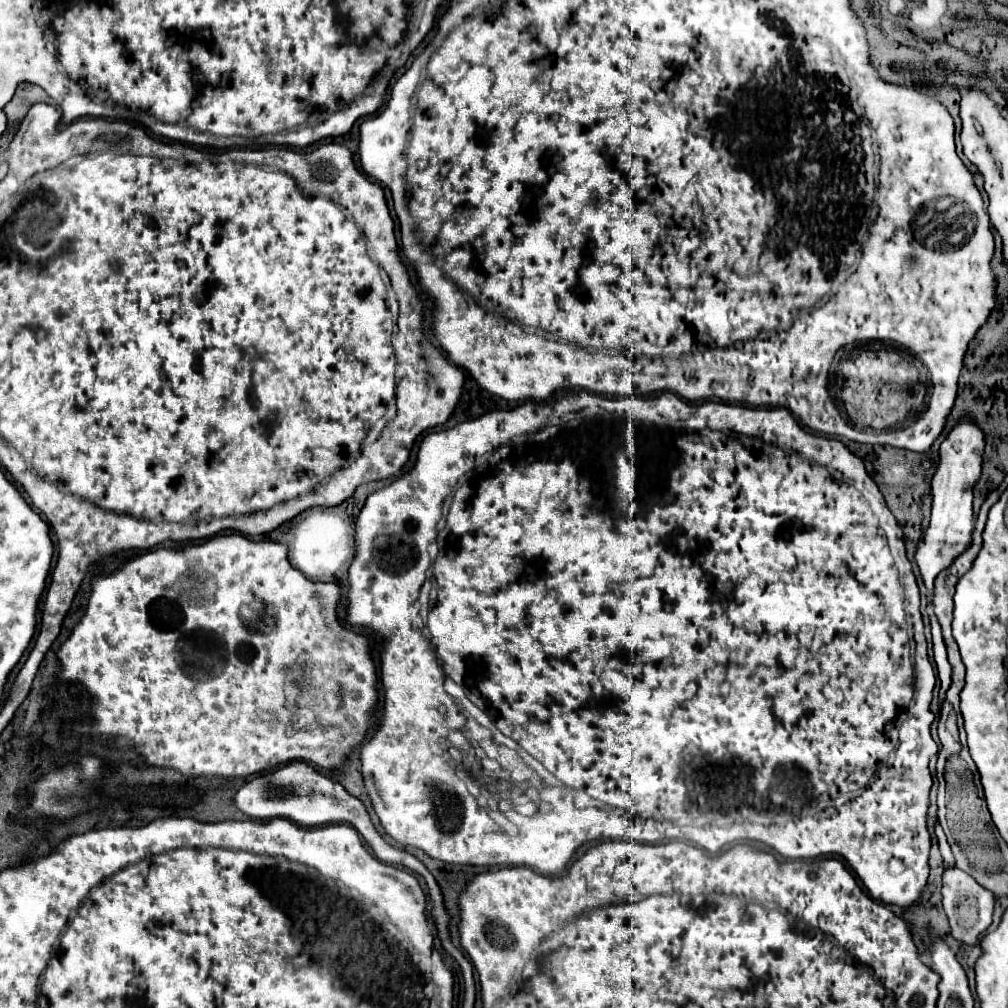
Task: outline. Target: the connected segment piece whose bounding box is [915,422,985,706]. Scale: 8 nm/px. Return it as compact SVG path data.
M959 422L943 440L939 450L939 468L931 480L931 492L933 492L933 506L931 506L931 520L923 534L921 544L915 552L915 562L921 570L921 576L927 586L927 614L931 622L931 634L933 634L933 654L937 664L937 676L939 676L939 706L945 702L945 694L951 686L951 664L947 660L947 648L943 642L941 626L937 622L937 616L933 612L933 590L935 590L935 578L941 574L941 570L947 570L965 550L971 548L971 532L973 532L973 486L981 474L981 460L983 460L983 434L973 426L973 422Z

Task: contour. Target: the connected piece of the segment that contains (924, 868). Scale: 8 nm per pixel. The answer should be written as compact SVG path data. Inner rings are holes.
M580 390L580 391L578 391L578 392L575 392L575 391L569 391L569 392L567 392L567 393L564 393L564 394L563 394L563 395L562 395L562 396L560 396L560 397L559 397L559 398L558 398L558 399L557 399L557 400L555 400L555 401L554 401L554 402L553 402L553 403L552 403L552 404L549 404L549 405L546 405L546 406L545 406L545 402L533 402L533 400L529 400L529 402L525 402L525 404L521 404L521 406L517 406L517 408L513 408L513 410L495 410L495 412L489 412L489 414L483 414L483 416L479 416L479 418L475 418L475 420L467 420L467 422L461 422L461 424L457 424L457 426L455 426L455 428L449 428L449 430L441 430L441 432L433 432L433 434L435 434L435 436L437 436L437 440L435 440L435 438L433 438L433 440L431 440L431 436L433 436L433 434L429 434L429 436L425 436L425 438L423 438L423 442L421 442L421 446L419 446L419 452L417 452L417 460L415 460L415 464L413 464L413 466L411 466L411 468L409 468L409 470L407 470L407 472L403 472L403 474L401 474L401 475L400 475L400 476L399 476L399 477L397 477L397 478L395 478L395 480L393 480L393 482L391 482L391 484L387 484L387 486L385 486L385 488L381 488L381 490L377 490L377 492L373 492L373 494L369 494L369 496L367 496L367 502L365 502L365 506L363 506L363 508L361 508L361 514L359 514L359 518L356 518L356 528L355 528L355 540L356 540L356 555L355 555L355 560L353 560L353 564L351 564L351 566L350 566L350 568L349 568L349 590L347 590L347 610L345 610L345 620L347 620L347 622L349 622L349 624L351 624L351 626L357 626L357 628L367 628L367 630L369 630L369 632L375 632L375 638L377 638L377 640L379 640L379 658L381 658L381 684L383 684L383 690L385 690L385 702L383 702L383 710L381 710L381 718L379 718L379 726L377 726L377 728L375 728L375 732L373 732L373 736L371 736L371 738L369 738L369 740L365 740L365 742L363 742L363 744L361 744L361 754L359 754L359 760L361 760L361 774L363 774L363 782L365 782L365 788L367 788L367 794L369 794L369 798L371 798L371 800L373 800L373 808L375 808L375 812L377 812L377 816L379 816L379 820L381 820L381 824L383 824L383 828L385 828L385 832L387 832L387 834L389 834L389 836L391 836L391 838L395 838L395 840L397 840L397 842L399 842L399 844L403 844L403 846L415 846L415 848L421 848L421 850L423 850L423 852L427 852L427 854L429 854L429 856L431 856L431 858L437 858L437 860L441 860L441 862L449 862L449 864L471 864L471 866L527 866L527 868L531 868L531 870L535 870L535 872L539 872L539 874L557 874L557 872L559 872L559 870L563 870L563 868L565 868L565 864L567 864L567 862L569 862L569 860L571 860L571 856L573 856L573 852L575 852L575 850L577 850L577 848L579 848L579 846L581 846L581 844L585 844L585 842L603 842L603 840L629 840L629 838L631 838L631 840L635 840L635 842L643 842L643 844L655 844L655 842L665 842L665 840L689 840L689 842L693 842L693 844L697 844L697 846L699 846L699 848L703 848L703 850L707 850L707 852L709 852L709 854L717 854L717 852L719 852L719 850L721 850L721 848L723 848L723 846L725 846L725 844L733 844L733 842L763 842L763 844L767 844L767 846L771 846L771 848L775 848L775 850L777 850L777 852L779 852L779 854L781 854L781 856L783 856L783 858L791 858L791 860L799 860L799 858L815 858L815 856L825 856L825 854L839 854L839 856L843 856L843 858L845 858L845 860L847 860L847 862L849 862L849 864L851 864L851 866L853 866L853 870L855 870L855 872L857 872L857 874L859 874L859 878L861 878L861 880L863 880L863 884L865 884L865 888L867 888L867 892L869 892L869 894L871 894L871 896L873 896L873 898L875 898L875 900L879 900L879 902L885 902L885 904L897 904L897 906L903 906L903 908L907 908L907 906L911 906L911 904L913 904L913 902L915 902L915 900L917 900L917 898L919 898L919 894L921 894L921 890L923 890L923 886L925 886L925 882L927 882L927 876L929 876L929 866L927 866L927 858L929 858L929 846L931 846L931 838L929 838L929 832L927 832L927 804L929 804L929 788L931 788L931 784L933 784L933 782L931 782L931 772L929 772L929 758L931 758L931 756L933 756L933 754L937 754L937 744L935 744L935 740L933 740L933 738L931 738L931 732L929 732L929 728L931 728L931 722L933 722L933 721L934 721L934 714L931 714L931 710L929 710L929 700L932 700L932 692L933 692L933 689L934 689L934 686L935 686L935 682L936 682L936 678L935 678L935 673L934 673L934 669L933 669L933 667L932 667L932 665L931 665L931 663L930 663L930 661L929 661L929 658L928 658L928 654L927 654L927 640L926 640L926 637L925 637L925 634L924 634L924 623L923 623L923 619L922 619L922 615L921 615L921 613L920 613L920 591L919 591L919 587L918 587L918 585L917 585L917 581L916 581L916 577L915 577L915 575L914 575L914 573L913 573L913 568L911 568L911 562L909 562L909 560L907 560L907 556L905 556L905 540L903 540L903 528L901 528L901 526L899 526L899 522L897 522L897 520L895 520L895 518L893 518L893 514L891 514L891 512L889 512L889 506L887 506L887 502L885 502L885 498L883 498L883 494L881 494L881 490L879 490L879 488L877 488L877 484L875 484L875 482L873 482L873 478L871 478L871 476L869 476L869 474L867 474L867 470L865 470L865 466L863 466L863 460L861 460L861 458L857 458L857 456L855 456L855 454L853 454L853 452L849 452L849 448L847 448L847 446L845 446L845 444L841 444L841 442L839 442L839 440L835 440L835 438L825 438L825 436L819 436L819 434L811 434L811 432L805 432L805 430L803 430L803 426L799 426L799 422L797 422L797 420L795 420L795 418L793 418L793 416L791 416L791 414L789 414L789 410L785 410L785 408L773 408L773 410L763 410L763 408L747 408L747 406L739 406L739 404L723 404L723 402L703 402L703 404L689 404L689 402L685 402L685 400L681 400L681 398L679 398L679 396L675 396L675 394L669 394L669 392L661 392L661 394L659 394L659 396L653 396L653 398L601 398L601 396L595 396L595 394L587 394L587 393L588 393L588 392L586 392L586 391L584 391L584 390ZM550 416L553 416L553 424L554 424L554 425L555 425L555 426L557 426L557 432L555 432L555 434L553 434L553 436L549 436L549 438L547 438L547 440L543 440L543 442L537 442L537 444L531 444L531 450L533 450L533 448L535 448L535 450L537 450L537 452L529 452L529 446L519 446L519 448L517 448L517 450L515 450L515 448L511 448L511 452L509 452L509 454L507 454L507 456L503 456L503 458L501 458L501 460L499 460L499 462L501 462L501 470L493 470L493 468L495 468L495 464L491 464L491 466L489 466L489 468L487 468L487 470L483 470L483 472L479 472L479 474L477 474L477 476L473 476L473 478L471 478L471 480L467 480L467 482L463 482L463 484L461 484L461 486L459 486L459 488L457 488L457 490L455 490L455 494L453 494L453 486L455 486L455 482L457 482L457 478L459 478L459 476L461 476L461 474L465 474L465 470L469 470L469 468L473 468L473 464L475 464L475 458L477 458L477 456L479 456L479 454L485 454L485 452L489 452L489 450L493 450L493 448L497 448L497 446L502 446L502 445L503 445L503 444L505 444L505 442L506 442L506 444L508 444L508 443L510 443L510 442L511 442L511 439L512 439L512 438L515 438L515 436L521 436L521 434L529 434L529 432L537 432L537 430L539 430L539 428L541 428L541 426L543 426L543 424L545 424L545 422L547 422L547 418L549 418L549 421L548 421L548 422L547 422L547 423L546 423L546 425L547 425L547 424L548 424L548 423L550 423L550 421L551 421L551 419L550 419ZM452 494L453 494L453 504L451 504L451 508L449 508L449 514L447 514L447 526L445 526L445 528L443 528L443 530L441 530L441 532L439 532L439 536L437 536L437 534L438 534L438 533L437 533L437 530L436 530L436 526L437 526L437 522L439 522L439 518L441 518L441 502L443 502L443 498L447 498L447 497L449 497L449 496L451 496L451 495L452 495ZM909 636L910 636L910 638L913 638L913 637L911 637L911 636L914 636L914 639L916 639L916 640L917 640L917 641L916 641L916 643L917 643L917 644L918 644L918 642L920 642L920 641L922 641L922 644L921 644L921 645L919 645L919 646L918 646L918 647L917 647L917 649L916 649L916 656L915 656L915 657L916 657L916 661L914 661L914 663L913 663L913 661L912 661L912 664L911 664L911 654L914 654L914 651L913 651L913 650L911 650L911 646L910 646L910 645L909 645Z

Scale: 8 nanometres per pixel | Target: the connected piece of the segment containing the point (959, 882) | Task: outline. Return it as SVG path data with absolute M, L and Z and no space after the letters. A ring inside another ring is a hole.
M949 868L943 874L943 908L947 912L949 924L951 924L951 936L965 944L975 946L979 942L979 934L983 934L991 926L993 916L993 894L981 888L967 872L959 868Z

